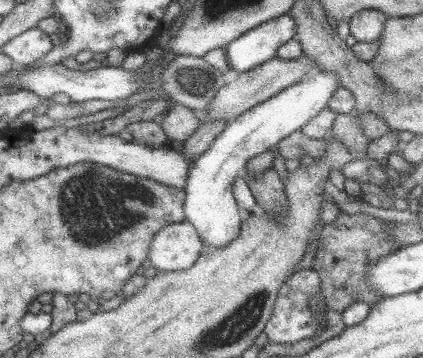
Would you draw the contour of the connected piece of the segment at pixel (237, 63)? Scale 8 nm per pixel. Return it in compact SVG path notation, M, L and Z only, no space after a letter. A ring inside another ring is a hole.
M289 13L272 18L225 46L233 75L246 72L275 56L278 47L295 38L296 20Z

